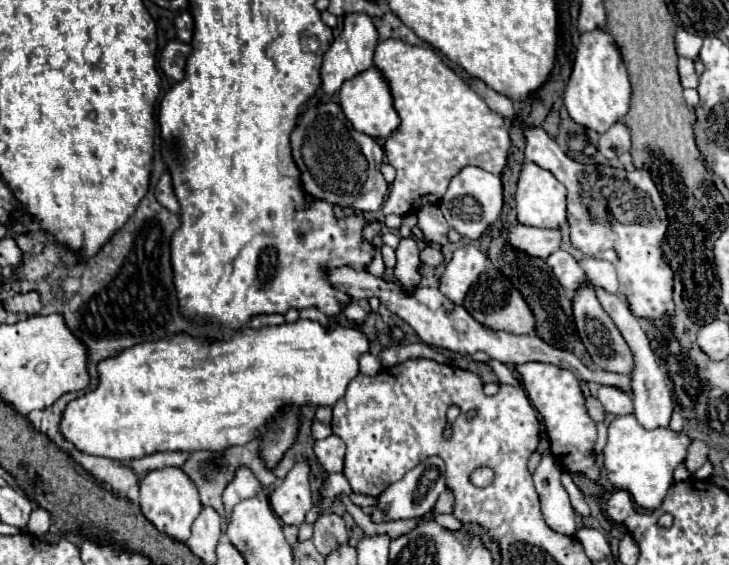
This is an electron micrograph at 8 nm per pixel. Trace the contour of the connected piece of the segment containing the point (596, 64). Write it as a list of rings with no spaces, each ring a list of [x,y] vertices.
[[[592,31],[580,37],[572,75],[562,101],[574,123],[592,129],[598,135],[606,133],[614,123],[618,123],[626,115],[630,101],[630,81],[620,51],[606,31]]]

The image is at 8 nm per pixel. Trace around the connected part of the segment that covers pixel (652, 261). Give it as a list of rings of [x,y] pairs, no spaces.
[[[526,127],[526,149],[524,155],[528,161],[548,169],[568,191],[568,223],[570,223],[570,237],[572,245],[578,247],[584,255],[594,259],[606,259],[616,267],[618,273],[618,291],[628,299],[628,305],[636,317],[644,319],[658,319],[664,313],[674,313],[672,301],[672,269],[662,259],[660,245],[664,241],[664,233],[668,227],[666,209],[662,197],[650,179],[648,171],[644,169],[614,169],[606,165],[582,165],[562,153],[554,139],[542,127]]]

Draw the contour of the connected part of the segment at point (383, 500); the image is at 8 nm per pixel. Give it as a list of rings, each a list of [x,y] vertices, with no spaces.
[[[430,457],[412,471],[408,471],[400,481],[392,483],[376,501],[370,519],[374,523],[384,523],[384,521],[400,521],[400,519],[416,519],[424,517],[440,497],[440,493],[446,489],[444,485],[444,461],[440,457]]]

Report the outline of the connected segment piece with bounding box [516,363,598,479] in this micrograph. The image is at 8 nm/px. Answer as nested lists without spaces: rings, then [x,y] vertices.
[[[524,363],[524,365],[516,365],[516,371],[522,375],[522,385],[528,393],[528,399],[544,417],[554,459],[566,471],[584,473],[590,479],[598,479],[598,467],[596,467],[596,455],[594,455],[596,425],[586,411],[584,395],[578,387],[578,379],[574,379],[570,371],[554,367],[550,363]]]

